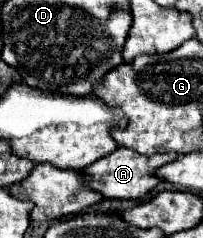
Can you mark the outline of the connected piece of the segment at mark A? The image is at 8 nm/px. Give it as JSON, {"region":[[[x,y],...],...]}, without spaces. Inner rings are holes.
{"region":[[[118,147],[114,153],[94,161],[94,165],[86,167],[82,173],[86,179],[90,179],[90,187],[98,189],[98,193],[102,193],[108,199],[144,199],[158,183],[162,183],[160,177],[156,177],[156,171],[174,161],[178,155],[176,153],[162,153],[162,155],[140,155],[128,147]]]}

